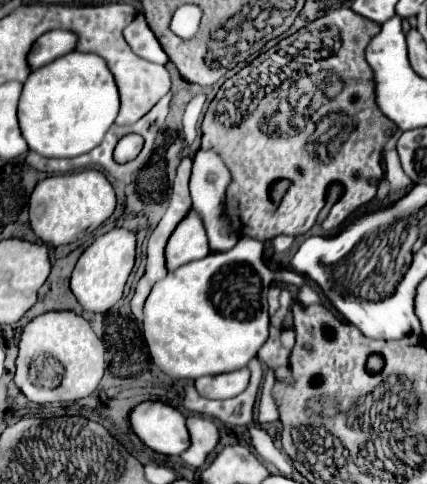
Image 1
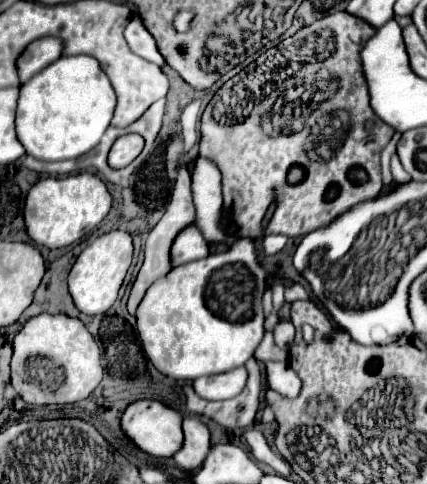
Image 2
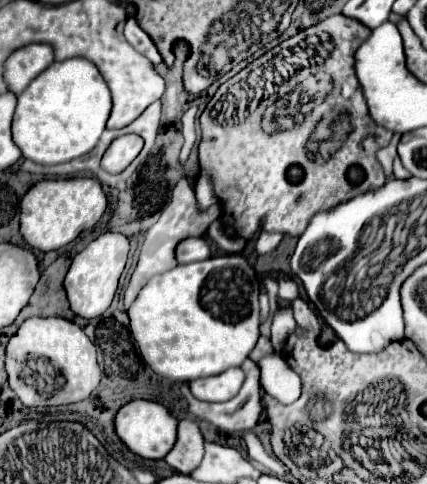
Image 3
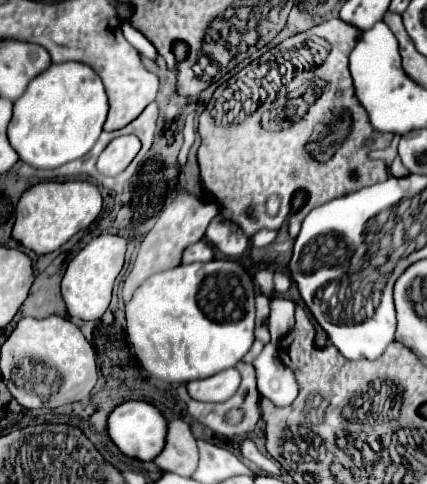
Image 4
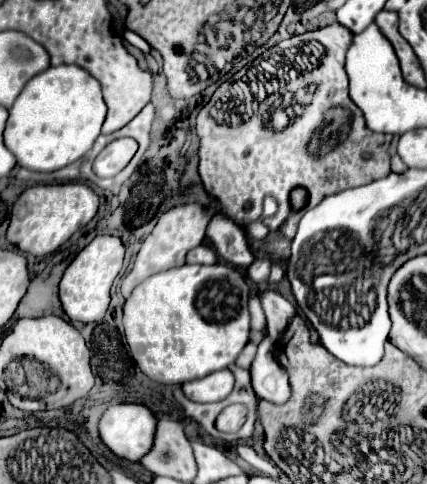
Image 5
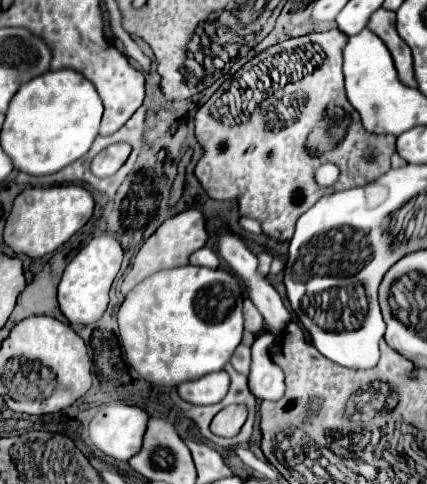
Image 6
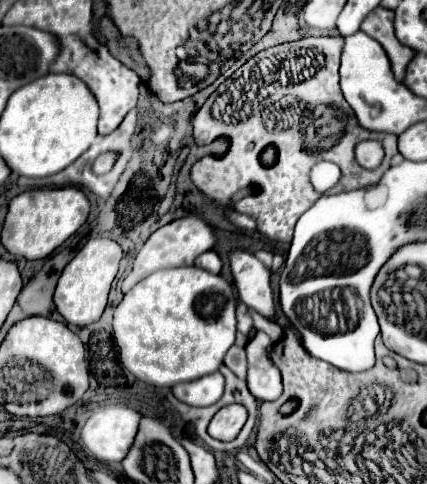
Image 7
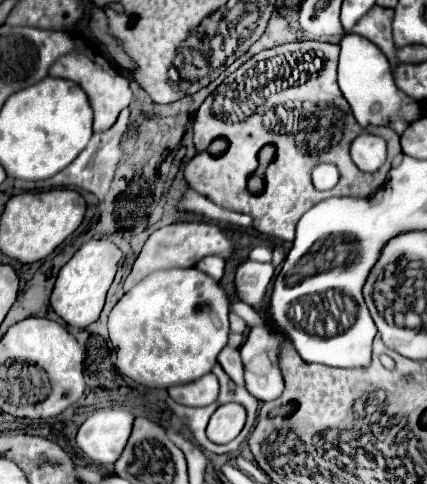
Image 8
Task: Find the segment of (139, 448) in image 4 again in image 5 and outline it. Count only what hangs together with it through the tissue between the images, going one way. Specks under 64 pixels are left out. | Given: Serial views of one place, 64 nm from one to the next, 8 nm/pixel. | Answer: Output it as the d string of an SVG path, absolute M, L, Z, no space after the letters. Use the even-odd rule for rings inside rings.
M114 404L98 420L102 444L118 458L140 460L152 446L154 414L142 404Z

